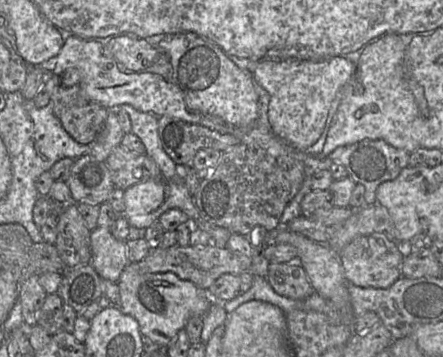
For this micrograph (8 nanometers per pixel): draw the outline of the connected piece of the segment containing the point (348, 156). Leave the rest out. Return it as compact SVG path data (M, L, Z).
M363 140L349 145L337 147L326 158L338 161L346 168L348 176L354 182L365 187L365 205L376 204L377 187L388 180L395 179L402 169L409 166L409 153L403 149L395 148L384 140Z

